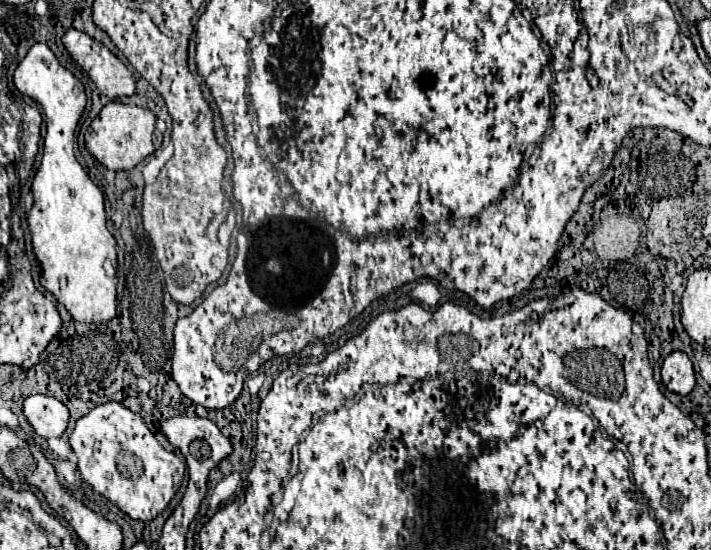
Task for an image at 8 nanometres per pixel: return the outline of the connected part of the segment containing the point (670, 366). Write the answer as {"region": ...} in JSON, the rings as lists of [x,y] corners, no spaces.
{"region":[[[673,351],[665,359],[665,363],[661,367],[661,377],[663,377],[665,387],[679,395],[689,395],[691,389],[695,387],[693,363],[683,351]]]}

